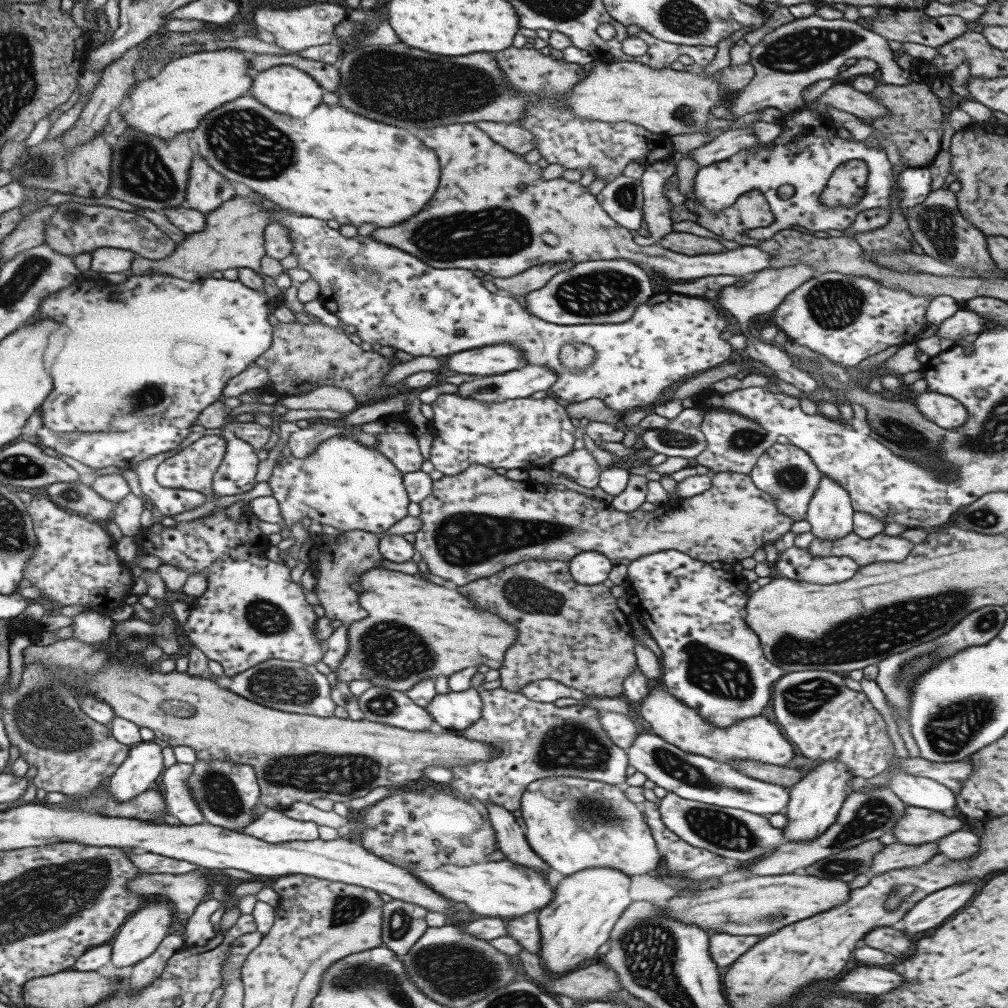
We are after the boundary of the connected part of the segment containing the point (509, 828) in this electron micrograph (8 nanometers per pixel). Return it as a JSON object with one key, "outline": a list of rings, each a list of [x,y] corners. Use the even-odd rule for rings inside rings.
{"outline":[[[486,804],[490,822],[495,829],[495,836],[498,848],[506,855],[506,860],[514,862],[514,865],[521,865],[522,867],[533,868],[536,873],[543,873],[548,875],[551,867],[547,866],[542,857],[539,857],[528,844],[522,828],[516,823],[516,817],[512,815],[510,810],[506,810],[504,806],[498,804]]]}

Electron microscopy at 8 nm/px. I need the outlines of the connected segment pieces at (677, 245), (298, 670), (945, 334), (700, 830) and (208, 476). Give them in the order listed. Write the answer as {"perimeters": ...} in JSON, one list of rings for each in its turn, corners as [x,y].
{"perimeters":[[[[670,231],[656,242],[662,248],[694,256],[697,254],[716,254],[725,250],[718,240],[700,237],[691,233]]],[[[274,658],[240,674],[234,674],[230,678],[232,679],[232,683],[228,686],[230,691],[262,706],[274,708],[274,710],[288,709],[296,714],[312,714],[322,718],[334,716],[337,705],[330,697],[330,683],[327,676],[319,672],[314,665],[307,666]]],[[[960,308],[958,312],[938,325],[934,335],[938,335],[940,339],[950,338],[956,342],[970,334],[979,334],[984,330],[984,324],[986,319],[980,313]]],[[[667,793],[658,804],[661,819],[674,834],[677,834],[688,844],[696,848],[710,850],[710,852],[714,852],[718,856],[735,858],[738,861],[751,863],[754,859],[758,860],[770,855],[778,847],[774,846],[774,844],[780,845],[785,842],[783,829],[774,828],[768,822],[766,815],[754,814],[747,810],[715,806],[696,800],[686,800],[686,798],[680,798],[674,793]]],[[[206,435],[190,444],[187,448],[179,449],[167,455],[166,459],[158,465],[155,472],[157,483],[168,488],[184,488],[184,490],[200,491],[207,499],[214,500],[219,496],[212,490],[213,474],[219,464],[223,462],[227,452],[226,439],[218,435]]]]}

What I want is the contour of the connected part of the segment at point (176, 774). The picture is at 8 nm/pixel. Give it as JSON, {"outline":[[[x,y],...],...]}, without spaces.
{"outline":[[[176,762],[166,768],[162,774],[162,782],[166,793],[166,809],[168,814],[176,816],[182,825],[204,823],[205,818],[198,803],[192,797],[192,791],[188,787],[188,778],[194,770],[194,764]]]}

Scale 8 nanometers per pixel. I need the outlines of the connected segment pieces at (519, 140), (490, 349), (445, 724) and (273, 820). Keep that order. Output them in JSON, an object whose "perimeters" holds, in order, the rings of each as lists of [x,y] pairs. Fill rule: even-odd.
{"perimeters":[[[[474,122],[482,131],[490,135],[498,144],[506,149],[518,154],[524,155],[530,150],[536,148],[534,134],[532,131],[516,124],[502,124],[502,122]]],[[[494,344],[449,355],[446,368],[459,375],[485,377],[520,369],[526,364],[522,352],[512,344]]],[[[471,687],[461,692],[437,694],[424,709],[443,728],[459,732],[482,716],[482,701],[479,689]]],[[[270,808],[262,810],[258,819],[254,819],[254,822],[246,828],[242,828],[242,833],[270,844],[296,840],[310,841],[319,838],[316,822],[294,820],[284,815],[283,810]]]]}

